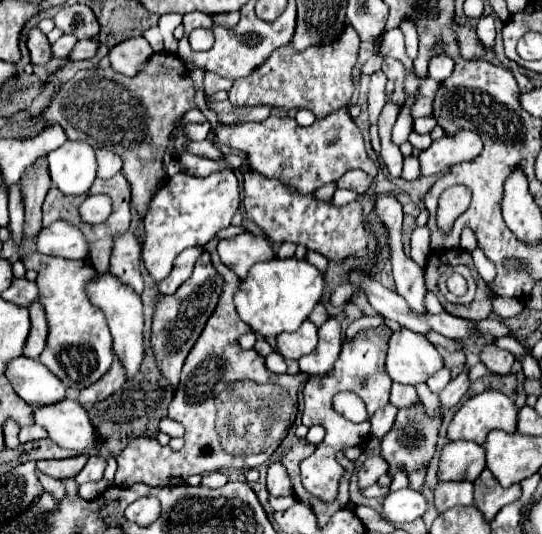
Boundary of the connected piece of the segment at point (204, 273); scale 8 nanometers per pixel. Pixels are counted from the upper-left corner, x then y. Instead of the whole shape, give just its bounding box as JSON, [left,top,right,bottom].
[151,254,223,388]

